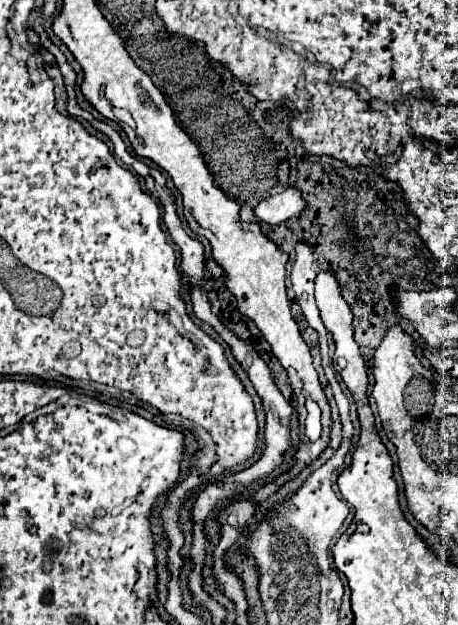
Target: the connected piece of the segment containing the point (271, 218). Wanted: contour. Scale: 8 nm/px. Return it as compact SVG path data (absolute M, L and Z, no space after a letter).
M287 187L283 193L263 199L255 207L255 215L265 223L277 225L277 223L287 221L287 215L301 215L305 211L305 207L307 207L307 203L305 203L301 191L295 187Z

